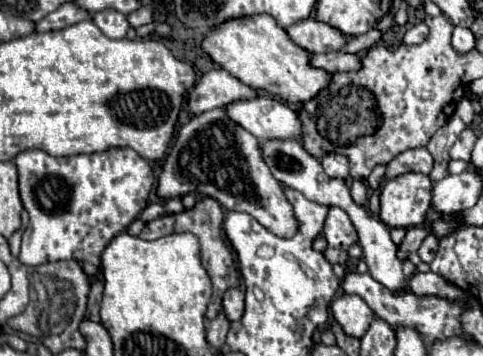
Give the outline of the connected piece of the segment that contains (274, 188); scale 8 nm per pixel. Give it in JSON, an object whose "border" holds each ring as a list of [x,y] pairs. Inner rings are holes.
{"border":[[[225,108],[203,112],[183,124],[163,164],[157,188],[161,198],[175,198],[195,192],[215,198],[227,210],[241,210],[255,216],[277,236],[289,238],[297,230],[293,208],[287,202],[281,184],[271,176],[263,160],[263,152],[259,152],[259,140],[255,140],[255,136],[251,136],[243,126],[235,124],[227,116]],[[239,202],[247,202],[251,206],[237,206]]]}

